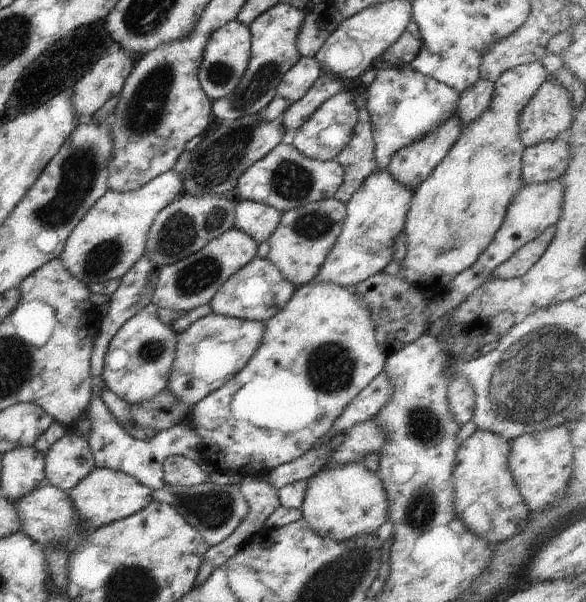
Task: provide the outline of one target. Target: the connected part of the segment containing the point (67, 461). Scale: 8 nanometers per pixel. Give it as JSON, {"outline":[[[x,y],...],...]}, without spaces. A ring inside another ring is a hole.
{"outline":[[[73,432],[54,442],[44,461],[45,481],[64,491],[75,488],[96,468],[89,443]]]}

